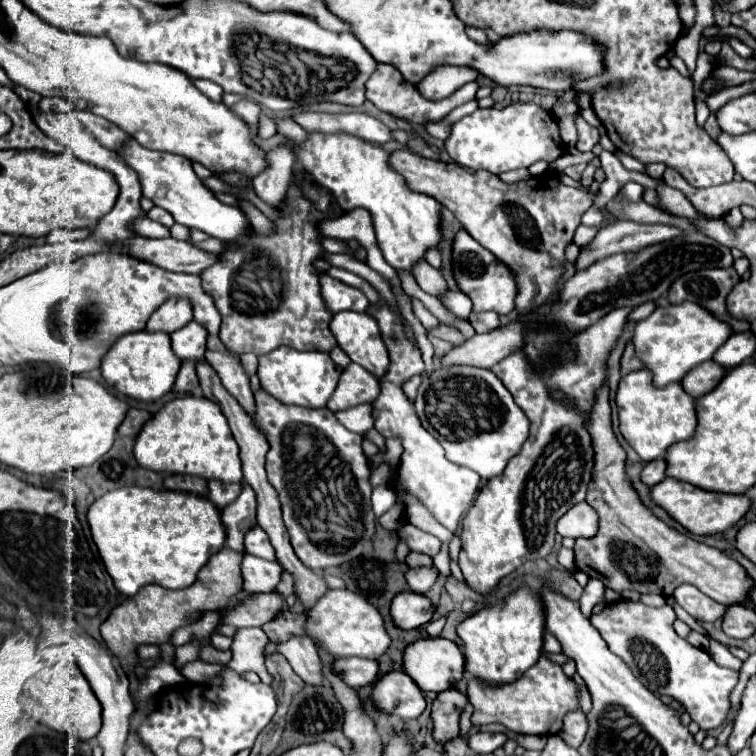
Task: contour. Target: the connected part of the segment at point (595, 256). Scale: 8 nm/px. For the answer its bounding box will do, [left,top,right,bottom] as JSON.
[576,222,682,270]

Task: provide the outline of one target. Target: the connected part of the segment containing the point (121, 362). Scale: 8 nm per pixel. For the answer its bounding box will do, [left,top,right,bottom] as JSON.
[100,330,180,402]

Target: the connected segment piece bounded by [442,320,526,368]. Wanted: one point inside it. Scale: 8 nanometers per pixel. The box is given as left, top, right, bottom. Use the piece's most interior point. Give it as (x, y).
(484, 350)

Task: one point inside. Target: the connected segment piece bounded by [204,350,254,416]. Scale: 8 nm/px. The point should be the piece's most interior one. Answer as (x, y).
(229, 368)

